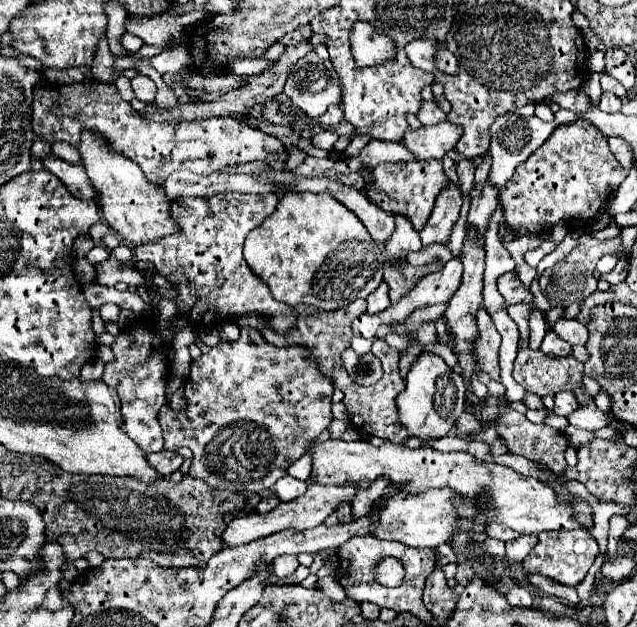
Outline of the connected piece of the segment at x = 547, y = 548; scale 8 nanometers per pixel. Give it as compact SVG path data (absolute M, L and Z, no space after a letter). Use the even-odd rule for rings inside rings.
M572 530L572 532L542 532L542 534L562 534L562 538L550 538L550 536L542 536L538 538L538 544L530 550L530 554L524 558L522 566L524 566L524 572L530 574L530 572L538 572L542 576L548 576L556 582L562 582L562 584L568 584L568 586L576 586L580 584L594 558L598 556L598 542L590 536L588 530Z

